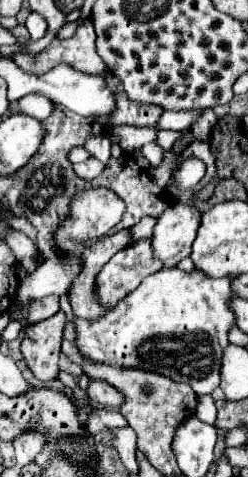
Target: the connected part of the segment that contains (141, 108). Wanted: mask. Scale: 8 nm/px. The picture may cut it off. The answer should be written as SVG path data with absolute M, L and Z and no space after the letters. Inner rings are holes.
M106 74L106 84L112 88L112 92L116 96L116 112L110 116L112 126L122 126L122 124L128 124L128 126L154 126L156 124L156 120L162 114L160 106L132 102L126 96L120 80L116 80L116 76L112 76L112 74Z

